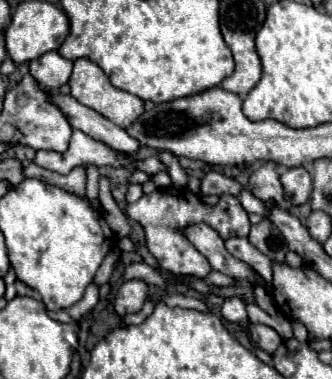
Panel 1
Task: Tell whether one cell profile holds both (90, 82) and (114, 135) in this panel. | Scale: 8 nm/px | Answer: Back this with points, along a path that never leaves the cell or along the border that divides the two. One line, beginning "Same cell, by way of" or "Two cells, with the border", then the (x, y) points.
Two cells, with the border (70, 95), (80, 104), (96, 110), (104, 118), (108, 118), (114, 124), (126, 129)

